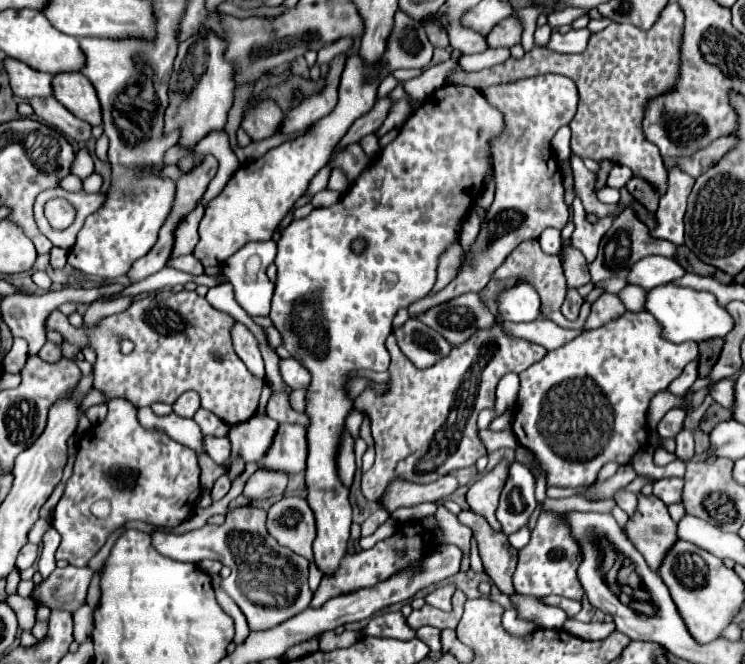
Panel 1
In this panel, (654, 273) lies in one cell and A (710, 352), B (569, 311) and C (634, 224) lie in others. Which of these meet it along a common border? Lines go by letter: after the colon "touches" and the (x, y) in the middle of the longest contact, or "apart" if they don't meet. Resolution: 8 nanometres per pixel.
A: apart
B: apart
C: touches (646, 256)

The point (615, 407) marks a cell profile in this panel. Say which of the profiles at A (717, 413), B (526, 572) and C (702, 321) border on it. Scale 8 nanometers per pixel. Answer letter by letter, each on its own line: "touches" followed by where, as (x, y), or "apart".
A: apart
B: apart
C: touches (662, 334)

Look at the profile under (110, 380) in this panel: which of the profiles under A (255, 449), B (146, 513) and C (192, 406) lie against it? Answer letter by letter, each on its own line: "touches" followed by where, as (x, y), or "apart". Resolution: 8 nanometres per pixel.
A: touches (243, 421)
B: touches (125, 400)
C: touches (190, 390)

